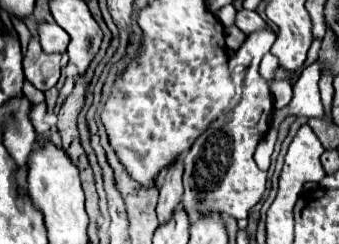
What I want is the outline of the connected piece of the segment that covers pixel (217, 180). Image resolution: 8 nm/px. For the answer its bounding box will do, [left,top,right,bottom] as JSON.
[183,29,276,221]

